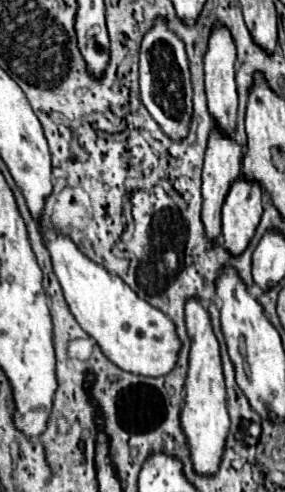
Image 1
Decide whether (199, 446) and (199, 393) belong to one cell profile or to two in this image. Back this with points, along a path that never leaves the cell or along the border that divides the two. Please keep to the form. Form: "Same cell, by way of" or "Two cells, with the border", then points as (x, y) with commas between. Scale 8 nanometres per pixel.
Same cell, by way of (201, 444)

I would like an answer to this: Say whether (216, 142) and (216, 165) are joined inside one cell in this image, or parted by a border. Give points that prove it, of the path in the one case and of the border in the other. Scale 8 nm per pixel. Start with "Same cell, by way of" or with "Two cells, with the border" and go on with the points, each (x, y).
Same cell, by way of (216, 154)

